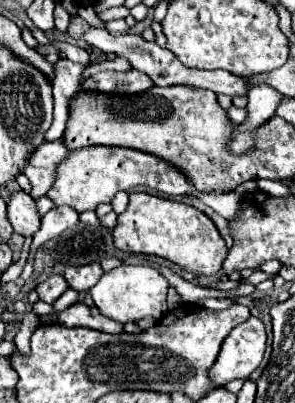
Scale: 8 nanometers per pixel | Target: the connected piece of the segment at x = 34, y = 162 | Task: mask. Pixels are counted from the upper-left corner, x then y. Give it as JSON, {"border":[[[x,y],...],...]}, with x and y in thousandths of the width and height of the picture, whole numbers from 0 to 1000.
{"border":[[[210,345],[176,355],[142,355],[95,390],[95,414],[81,414],[81,434],[102,444],[102,489],[129,494],[163,479],[183,454],[183,419],[237,375],[210,360]]]}

